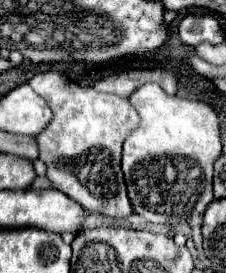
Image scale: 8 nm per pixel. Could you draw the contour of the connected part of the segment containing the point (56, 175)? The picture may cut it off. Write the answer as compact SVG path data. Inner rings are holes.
M41 72L33 76L29 84L53 110L53 122L37 136L39 158L47 164L47 178L53 186L87 212L111 218L131 216L133 206L121 172L121 146L137 124L131 104L115 94L79 86L59 72Z

